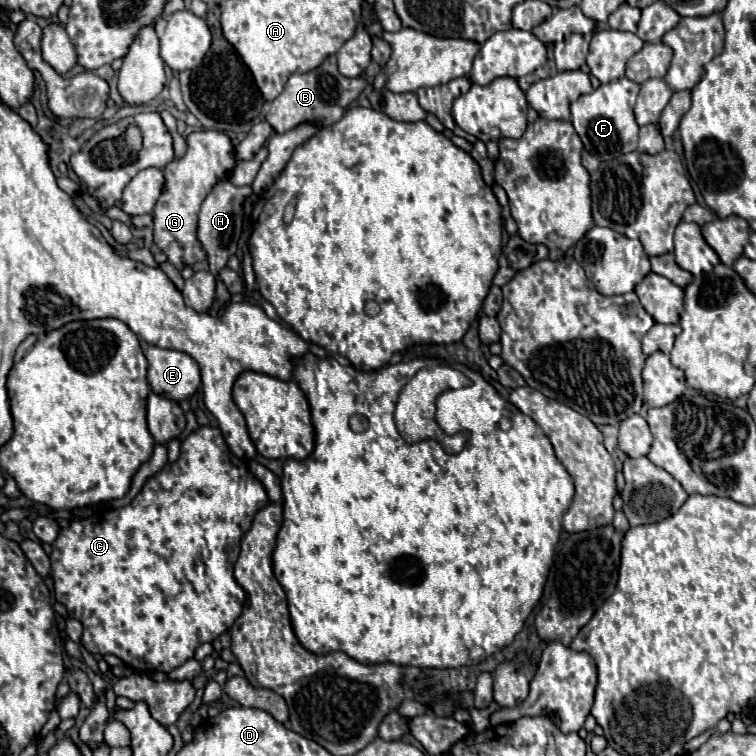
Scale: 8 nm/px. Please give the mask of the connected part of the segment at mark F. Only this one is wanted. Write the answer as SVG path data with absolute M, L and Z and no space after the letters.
M620 78L610 84L602 84L592 94L580 96L572 104L572 118L578 136L584 142L584 148L598 160L612 160L622 154L634 152L638 144L638 124L634 120L634 102L640 92L640 86L628 78Z

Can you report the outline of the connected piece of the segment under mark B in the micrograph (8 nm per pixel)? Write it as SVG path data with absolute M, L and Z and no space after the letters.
M328 56L316 70L290 76L282 94L274 102L268 104L266 120L278 134L292 130L294 126L298 126L300 122L306 122L306 120L318 122L322 126L330 126L342 118L346 106L364 90L364 86L366 86L366 80L362 80L362 78L342 76L336 66L336 56Z

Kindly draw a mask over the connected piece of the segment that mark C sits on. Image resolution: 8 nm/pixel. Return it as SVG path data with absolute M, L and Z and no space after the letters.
M202 426L196 432L192 432L180 448L180 458L174 464L164 466L156 476L152 476L146 486L142 488L142 492L132 500L130 508L118 508L118 510L110 510L102 516L94 516L94 518L82 518L82 520L74 520L68 528L64 528L56 542L52 544L52 554L50 554L50 562L52 562L52 578L54 578L54 594L56 600L62 602L68 608L68 614L76 620L82 622L84 626L84 634L82 634L82 644L88 652L92 654L114 654L120 660L124 660L128 666L132 666L138 674L152 674L156 670L160 672L172 672L174 668L182 666L186 660L194 658L194 650L204 644L204 642L214 642L220 634L228 632L232 628L232 624L236 622L236 618L240 616L244 602L246 602L246 592L244 588L234 580L232 568L234 562L240 554L240 538L250 530L252 526L252 518L258 510L262 510L268 504L268 496L264 492L264 486L254 478L254 474L250 472L248 464L240 458L236 458L224 438L222 432L218 428L210 428L210 426Z

